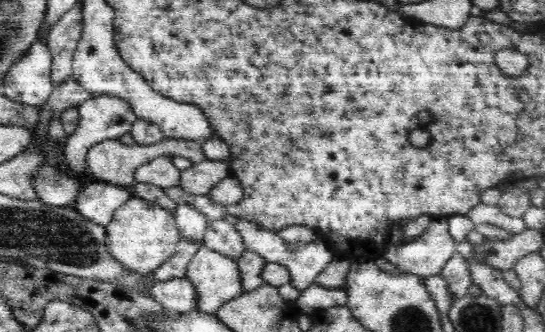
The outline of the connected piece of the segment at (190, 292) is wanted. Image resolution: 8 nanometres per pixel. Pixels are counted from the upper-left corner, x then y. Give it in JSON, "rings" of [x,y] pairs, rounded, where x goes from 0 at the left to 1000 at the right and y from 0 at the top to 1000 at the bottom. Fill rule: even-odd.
{"rings":[[[341,837],[288,846],[275,886],[308,940],[343,940],[356,928],[358,873]]]}

